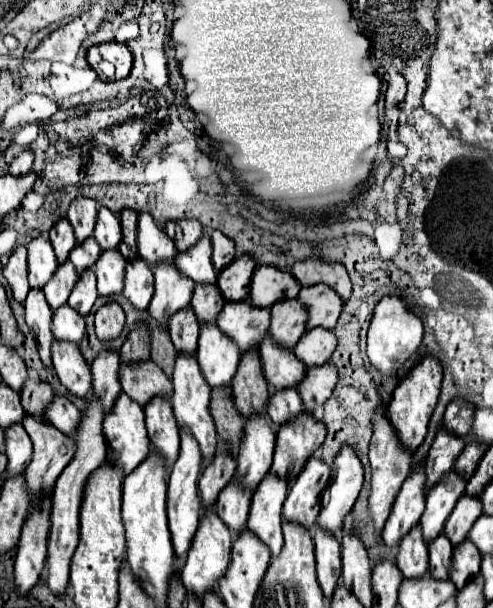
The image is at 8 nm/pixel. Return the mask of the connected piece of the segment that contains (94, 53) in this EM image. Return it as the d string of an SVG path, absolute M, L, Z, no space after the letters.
M103 43L103 45L95 45L89 49L87 53L87 61L89 65L99 73L99 77L103 81L109 81L101 69L99 69L99 61L109 61L115 65L115 77L117 79L125 79L131 75L131 67L133 67L133 55L131 51L127 49L127 45L121 45L121 43Z

